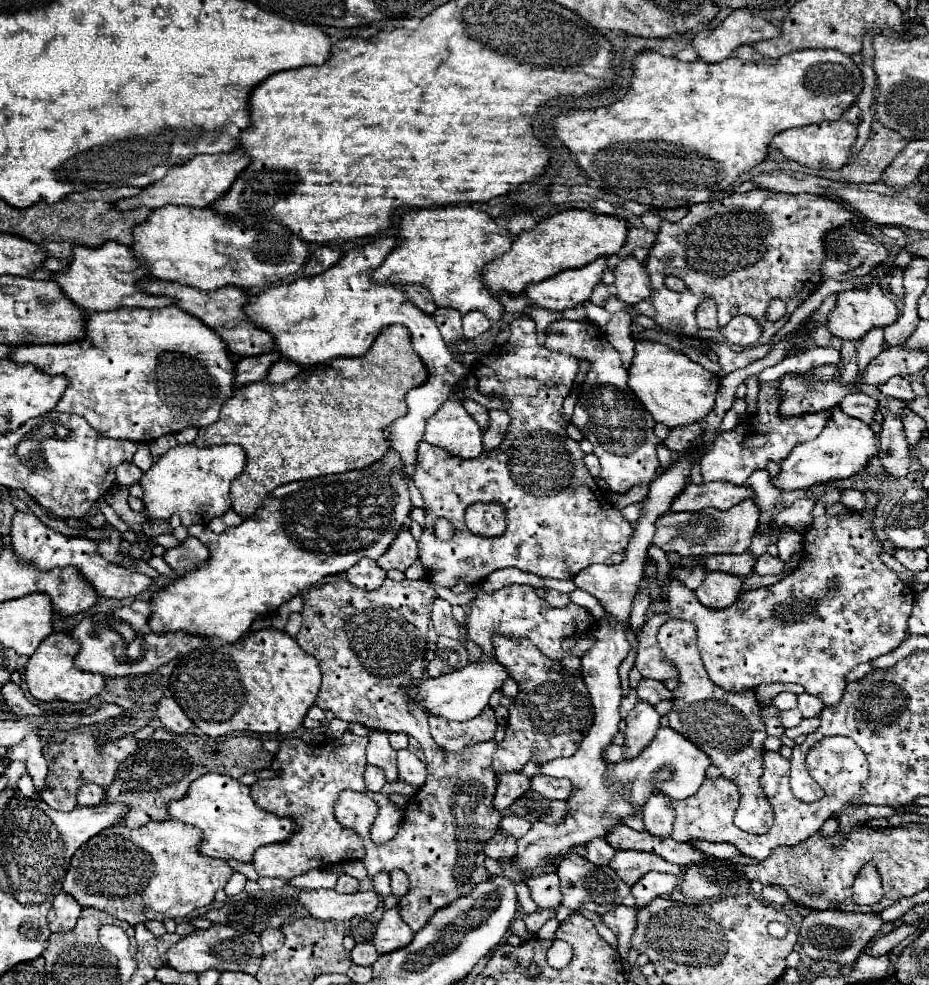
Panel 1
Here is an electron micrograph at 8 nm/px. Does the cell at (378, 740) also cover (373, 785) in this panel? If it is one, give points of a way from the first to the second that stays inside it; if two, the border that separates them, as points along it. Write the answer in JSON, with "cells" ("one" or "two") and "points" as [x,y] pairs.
{"cells":"two","points":[[368,763],[378,766],[379,768],[382,768],[385,771],[385,776],[388,781]]}

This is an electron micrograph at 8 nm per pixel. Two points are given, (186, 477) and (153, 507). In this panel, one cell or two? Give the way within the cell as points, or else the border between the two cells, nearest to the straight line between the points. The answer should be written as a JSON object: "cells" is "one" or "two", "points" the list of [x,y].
{"cells":"one","points":[[184,477]]}

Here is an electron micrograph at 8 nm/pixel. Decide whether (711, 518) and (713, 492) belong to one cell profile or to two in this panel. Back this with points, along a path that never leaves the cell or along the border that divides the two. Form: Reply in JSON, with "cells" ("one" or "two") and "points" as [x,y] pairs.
{"cells":"two","points":[[669,512],[698,512],[707,508],[728,510],[731,506],[737,505],[744,499],[750,498],[753,500]]}

